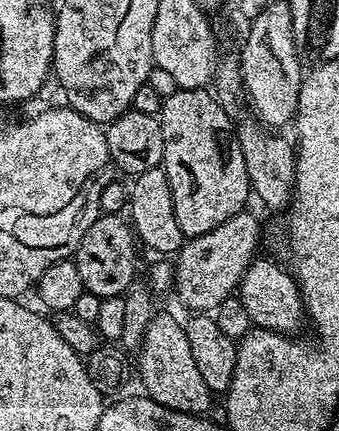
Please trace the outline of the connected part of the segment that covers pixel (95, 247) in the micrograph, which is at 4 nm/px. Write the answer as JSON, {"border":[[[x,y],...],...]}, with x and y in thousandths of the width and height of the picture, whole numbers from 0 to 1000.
{"border":[[[289,499],[280,517],[257,527],[245,555],[227,566],[221,603],[233,619],[233,647],[245,647],[251,677],[283,689],[351,689],[395,659],[392,631],[404,624],[398,543],[366,501],[310,503]]]}

